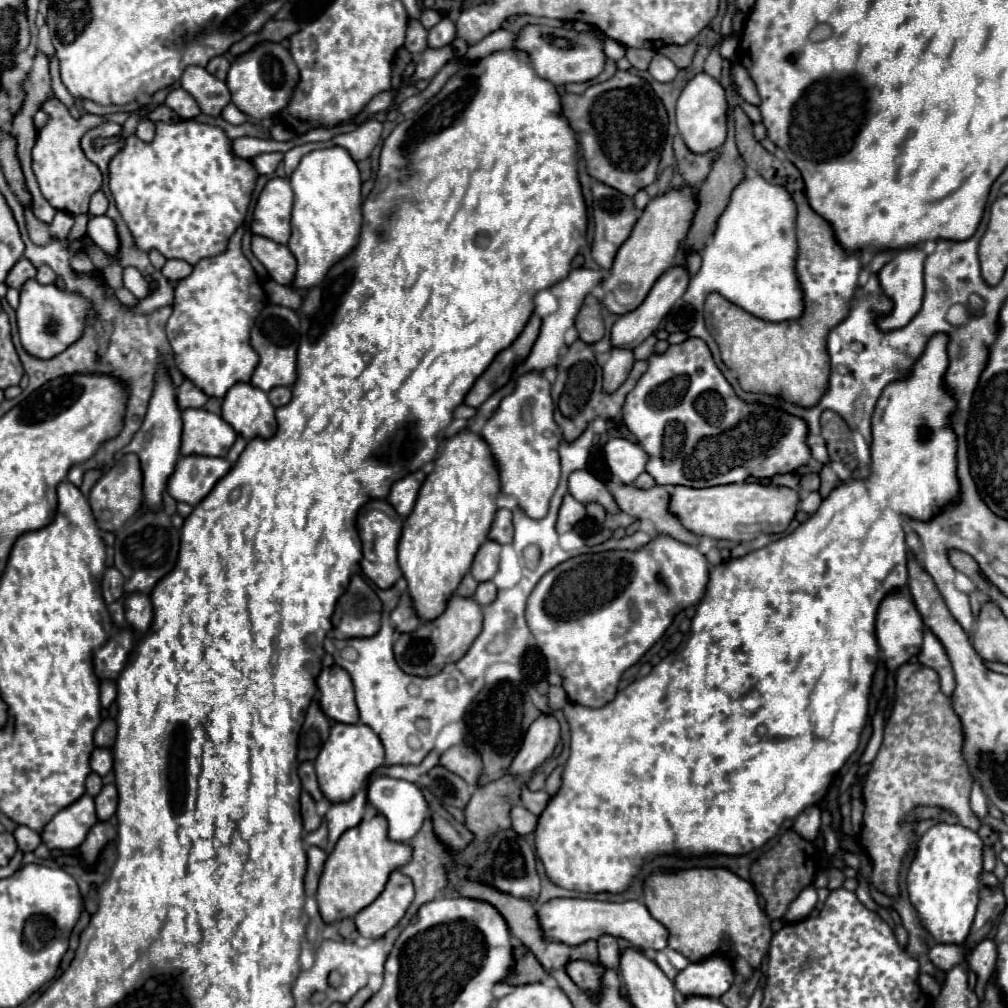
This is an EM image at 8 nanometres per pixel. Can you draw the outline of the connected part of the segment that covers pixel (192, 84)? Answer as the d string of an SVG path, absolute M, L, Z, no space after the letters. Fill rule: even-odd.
M193 66L183 72L181 88L187 90L199 104L201 112L209 116L219 116L221 110L231 102L227 86L201 66Z

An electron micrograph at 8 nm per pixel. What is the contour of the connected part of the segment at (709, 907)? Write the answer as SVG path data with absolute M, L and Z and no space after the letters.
M691 868L677 874L653 874L645 880L645 906L651 916L667 928L669 948L681 952L689 962L699 962L711 958L713 954L723 954L733 960L735 974L743 976L743 980L749 980L753 970L761 966L765 954L769 952L769 942L773 936L771 920L761 912L759 896L755 890L751 890L751 884L727 868Z

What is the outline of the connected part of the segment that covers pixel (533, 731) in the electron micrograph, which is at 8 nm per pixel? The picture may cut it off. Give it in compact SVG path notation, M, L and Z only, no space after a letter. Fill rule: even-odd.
M541 714L529 728L521 752L513 760L513 774L529 774L553 754L559 742L559 722L553 714Z

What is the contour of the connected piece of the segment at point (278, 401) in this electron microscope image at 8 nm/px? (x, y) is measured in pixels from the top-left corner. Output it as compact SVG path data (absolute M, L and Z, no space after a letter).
M277 386L277 388L269 390L269 392L267 392L267 396L269 396L271 404L273 404L275 408L279 408L279 406L285 406L285 404L291 400L291 388Z

